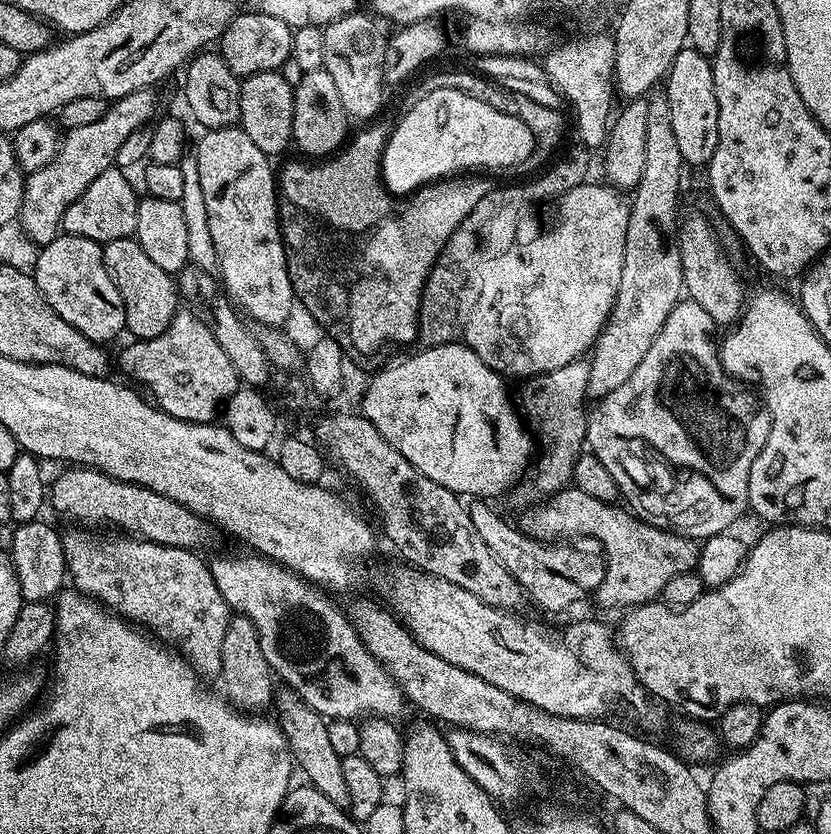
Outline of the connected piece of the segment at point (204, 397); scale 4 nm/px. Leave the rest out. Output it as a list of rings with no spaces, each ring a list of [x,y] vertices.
[[[177,311],[162,334],[147,342],[131,343],[120,352],[120,368],[133,380],[129,380],[133,385],[139,386],[151,397],[156,407],[187,424],[210,424],[221,419],[225,404],[236,393],[238,377],[230,358],[226,358],[226,350],[222,350],[214,334],[196,312]]]

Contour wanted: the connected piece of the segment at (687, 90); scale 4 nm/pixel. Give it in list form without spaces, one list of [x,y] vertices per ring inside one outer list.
[[[685,46],[674,58],[666,77],[666,95],[670,102],[670,122],[674,126],[674,138],[678,141],[678,150],[682,150],[685,165],[703,169],[714,158],[714,150],[718,150],[718,98],[714,94],[714,74],[712,61],[691,46]]]

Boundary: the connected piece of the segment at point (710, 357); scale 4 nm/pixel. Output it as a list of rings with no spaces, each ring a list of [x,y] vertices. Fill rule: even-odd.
[[[687,298],[681,299],[680,303],[674,306],[674,310],[670,310],[670,318],[666,318],[662,330],[658,330],[650,350],[647,350],[646,356],[635,367],[630,378],[627,378],[626,382],[622,383],[622,386],[618,386],[612,393],[595,401],[594,407],[588,413],[588,425],[586,426],[587,451],[593,452],[598,458],[598,462],[602,462],[602,466],[606,466],[606,470],[610,470],[610,475],[620,488],[621,497],[626,498],[633,492],[633,496],[626,501],[627,507],[655,528],[667,528],[669,532],[677,532],[679,536],[689,536],[691,540],[697,542],[703,542],[709,536],[719,532],[729,531],[733,527],[731,524],[743,512],[746,512],[750,466],[754,466],[754,458],[758,458],[758,454],[762,454],[762,446],[766,446],[766,438],[770,438],[772,429],[772,417],[768,415],[768,409],[764,407],[761,397],[755,391],[752,393],[748,389],[751,387],[745,386],[737,377],[729,376],[724,371],[720,361],[717,337],[712,337],[712,331],[717,331],[717,328],[718,325],[712,321],[710,314],[706,314],[706,310],[702,310],[702,306],[698,306],[698,302]]]

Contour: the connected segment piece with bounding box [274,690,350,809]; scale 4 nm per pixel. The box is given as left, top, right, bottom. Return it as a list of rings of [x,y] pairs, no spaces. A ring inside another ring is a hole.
[[[291,690],[277,691],[274,696],[275,715],[278,717],[280,728],[292,752],[292,758],[297,769],[304,771],[304,776],[311,787],[316,788],[330,802],[334,802],[339,808],[347,809],[350,805],[350,790],[346,787],[344,774],[344,761],[342,752],[336,749],[332,736],[328,733],[325,717],[320,716],[305,702],[299,694]]]

